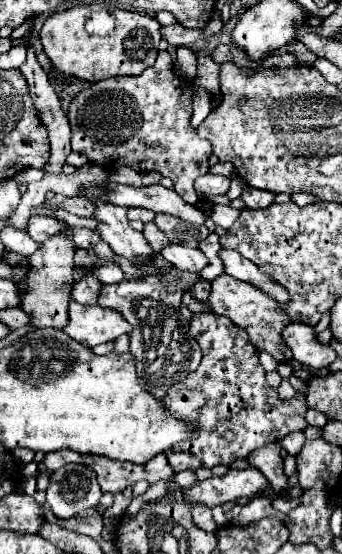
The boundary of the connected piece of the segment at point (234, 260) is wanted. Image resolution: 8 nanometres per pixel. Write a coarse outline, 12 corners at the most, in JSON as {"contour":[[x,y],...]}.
{"contour":[[219,250],[225,272],[287,304],[285,288],[273,284],[251,260]]}

